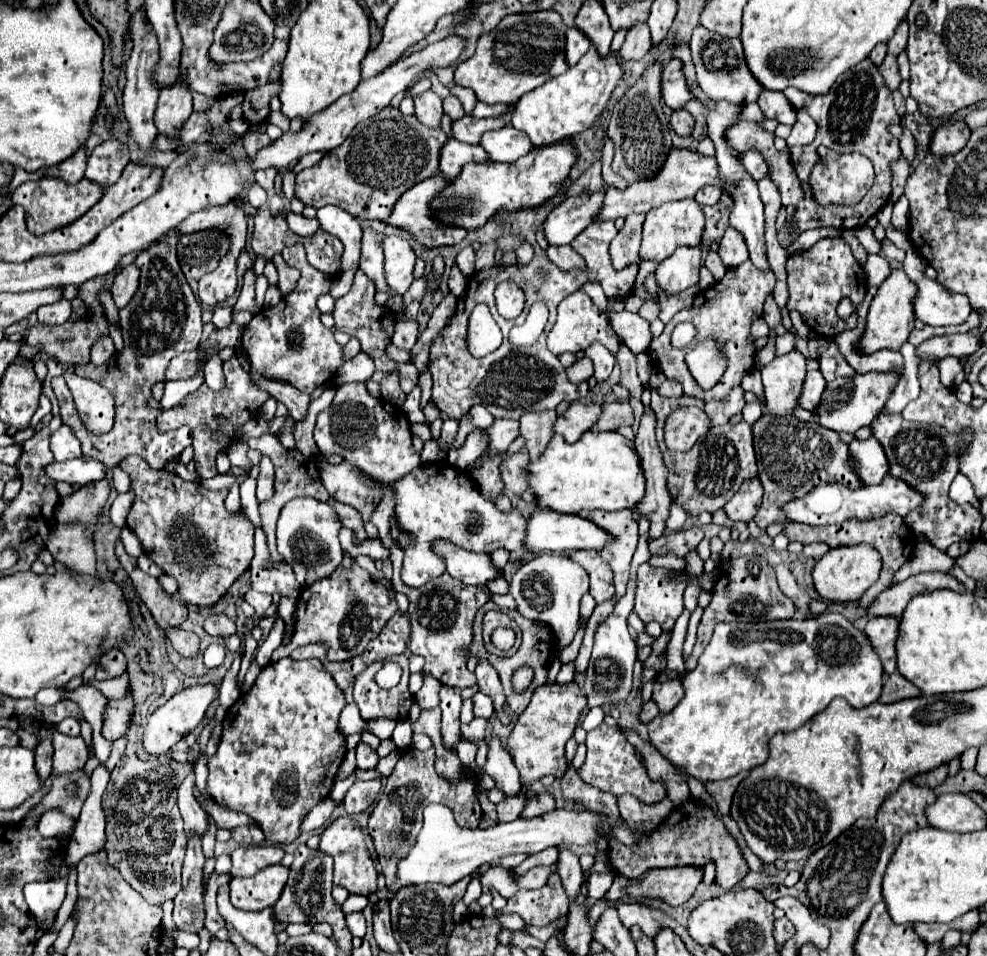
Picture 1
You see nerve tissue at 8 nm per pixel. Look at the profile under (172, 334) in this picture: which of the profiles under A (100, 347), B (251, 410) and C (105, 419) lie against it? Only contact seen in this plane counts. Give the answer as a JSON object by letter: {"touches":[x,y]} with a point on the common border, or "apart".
{"A":{"touches":[105,363]},"B":{"touches":[175,429]},"C":{"touches":[114,403]}}

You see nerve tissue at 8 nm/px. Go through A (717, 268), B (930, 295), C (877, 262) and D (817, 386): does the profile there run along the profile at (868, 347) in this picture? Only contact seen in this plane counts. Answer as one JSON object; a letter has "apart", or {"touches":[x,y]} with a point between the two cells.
{"A":"apart","B":{"touches":[913,293]},"C":{"touches":[886,278]},"D":"apart"}

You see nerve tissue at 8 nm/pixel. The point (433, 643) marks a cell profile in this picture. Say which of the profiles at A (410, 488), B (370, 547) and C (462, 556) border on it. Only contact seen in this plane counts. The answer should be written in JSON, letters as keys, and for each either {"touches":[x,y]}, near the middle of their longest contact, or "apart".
{"A":{"touches":[409,585]},"B":{"touches":[388,556]},"C":{"touches":[460,580]}}

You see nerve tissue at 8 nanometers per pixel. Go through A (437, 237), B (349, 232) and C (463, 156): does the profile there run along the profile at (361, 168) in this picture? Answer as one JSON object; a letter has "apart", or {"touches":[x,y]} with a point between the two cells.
{"A":{"touches":[408,190]},"B":{"touches":[338,207]},"C":{"touches":[438,157]}}

